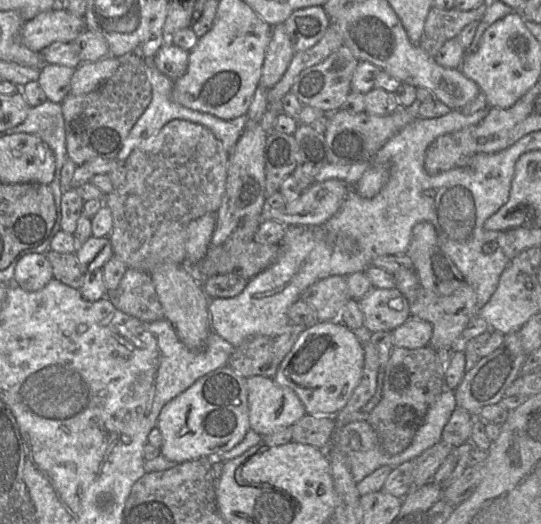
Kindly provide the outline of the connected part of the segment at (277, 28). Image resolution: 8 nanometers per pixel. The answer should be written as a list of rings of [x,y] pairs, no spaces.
[[[284,23],[273,26],[259,86],[267,90],[273,88],[286,72],[294,53]]]

